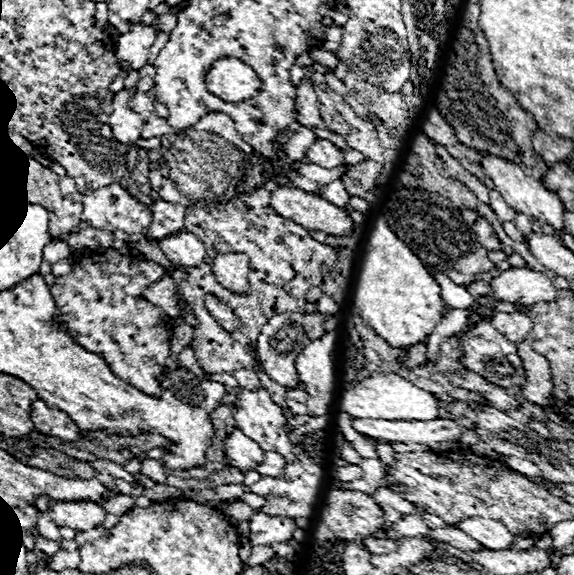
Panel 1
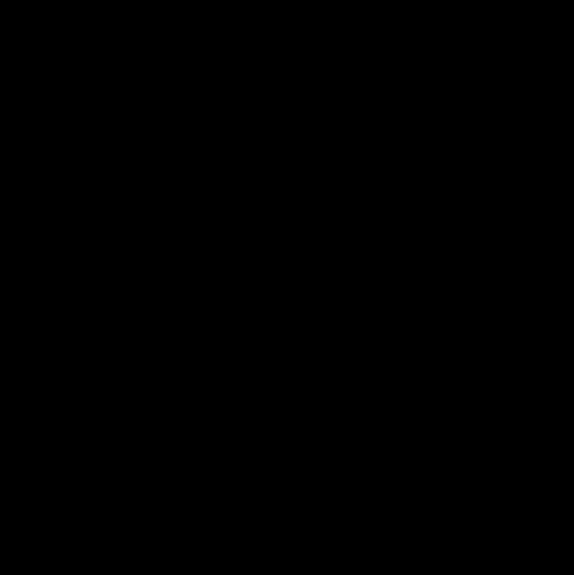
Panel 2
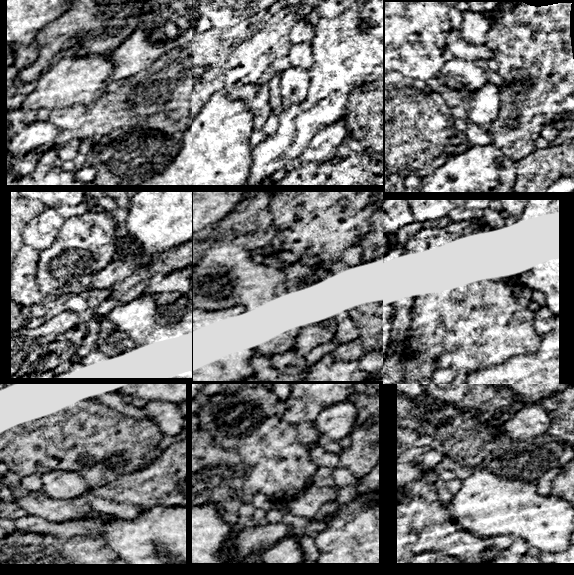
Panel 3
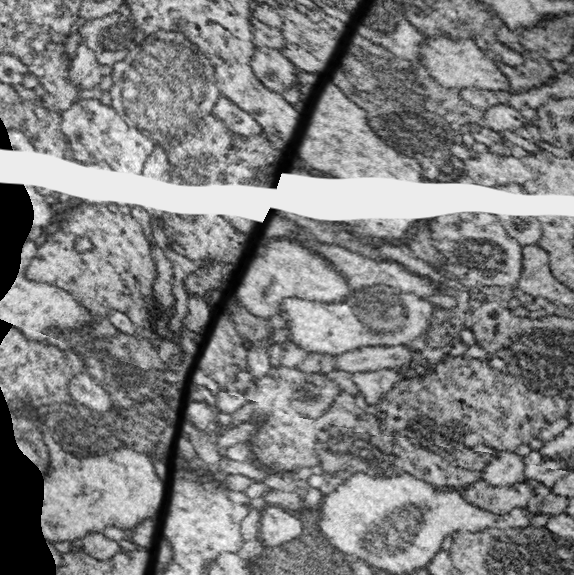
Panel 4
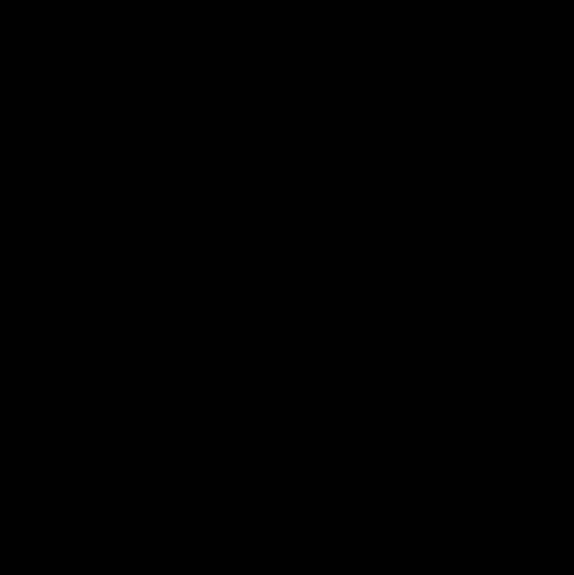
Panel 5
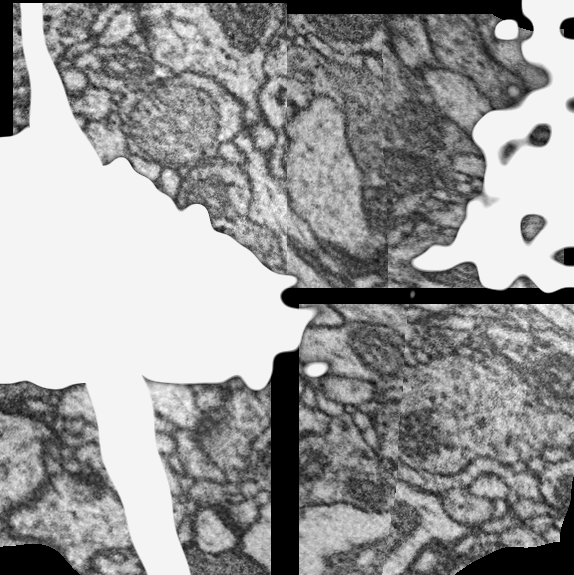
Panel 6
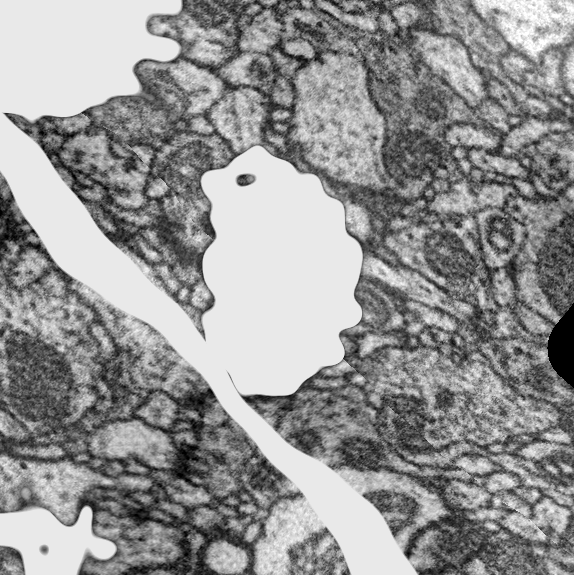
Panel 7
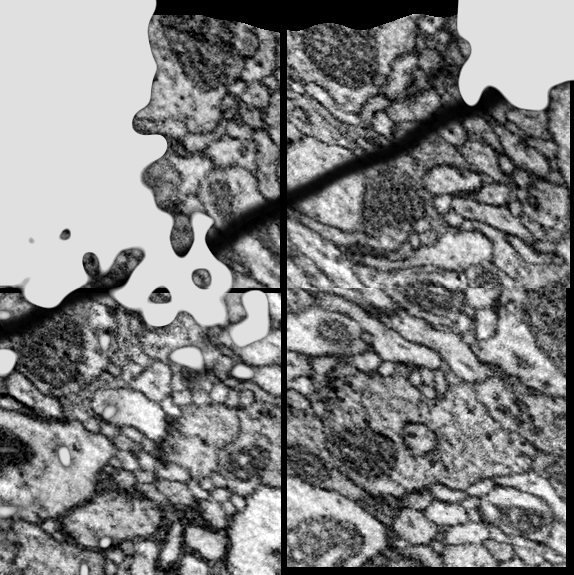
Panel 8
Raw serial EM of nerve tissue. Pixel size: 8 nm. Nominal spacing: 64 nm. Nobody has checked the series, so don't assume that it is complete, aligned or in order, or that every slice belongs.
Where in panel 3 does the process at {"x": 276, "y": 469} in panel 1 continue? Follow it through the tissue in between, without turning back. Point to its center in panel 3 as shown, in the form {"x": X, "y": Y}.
{"x": 307, "y": 436}

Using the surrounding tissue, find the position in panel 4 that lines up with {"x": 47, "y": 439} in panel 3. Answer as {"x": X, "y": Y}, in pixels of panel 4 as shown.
{"x": 493, "y": 409}

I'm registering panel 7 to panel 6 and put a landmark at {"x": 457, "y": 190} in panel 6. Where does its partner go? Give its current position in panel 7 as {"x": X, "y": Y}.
{"x": 459, "y": 169}

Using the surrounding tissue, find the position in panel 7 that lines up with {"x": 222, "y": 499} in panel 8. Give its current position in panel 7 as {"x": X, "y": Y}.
{"x": 242, "y": 512}

